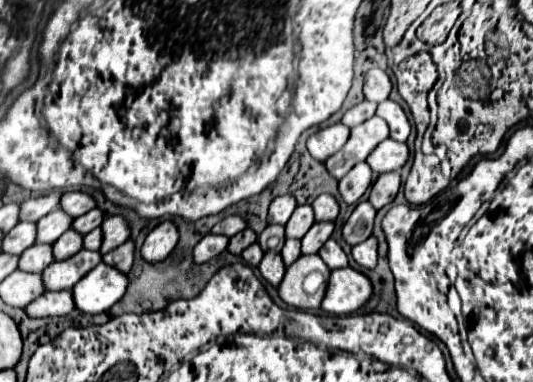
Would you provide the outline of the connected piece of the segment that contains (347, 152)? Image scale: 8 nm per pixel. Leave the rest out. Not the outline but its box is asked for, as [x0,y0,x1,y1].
[325,117,389,181]

